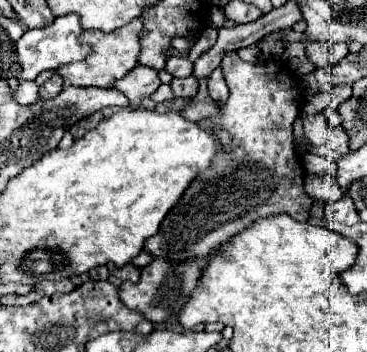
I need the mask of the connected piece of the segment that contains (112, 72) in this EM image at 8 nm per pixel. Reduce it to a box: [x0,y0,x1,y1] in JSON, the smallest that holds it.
[57,18,143,88]

